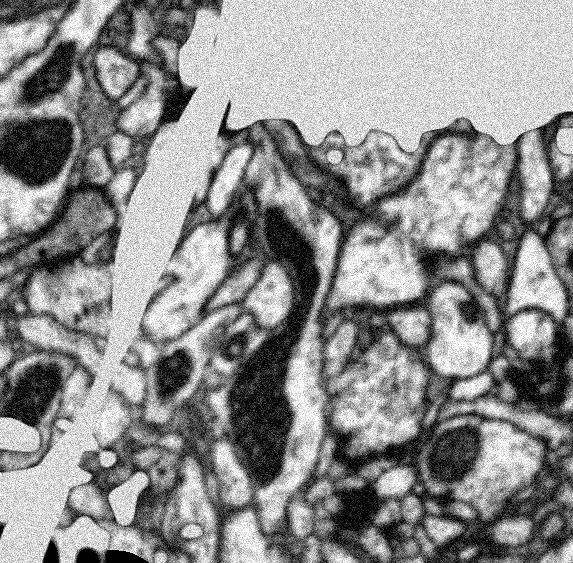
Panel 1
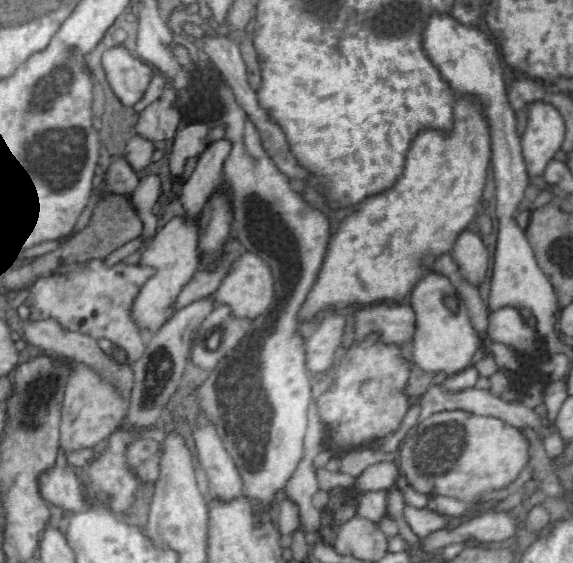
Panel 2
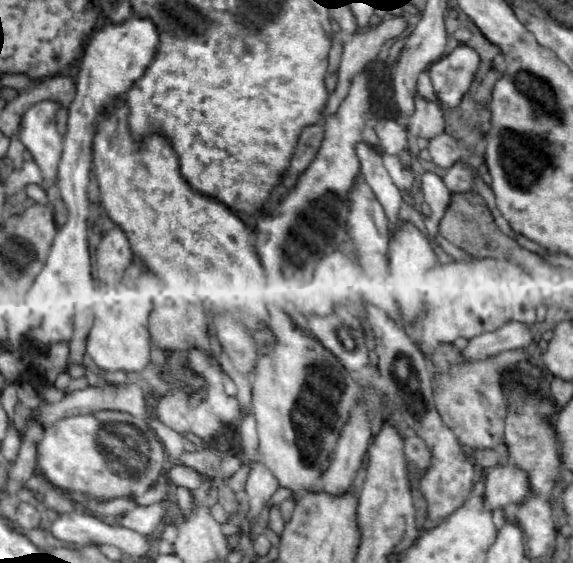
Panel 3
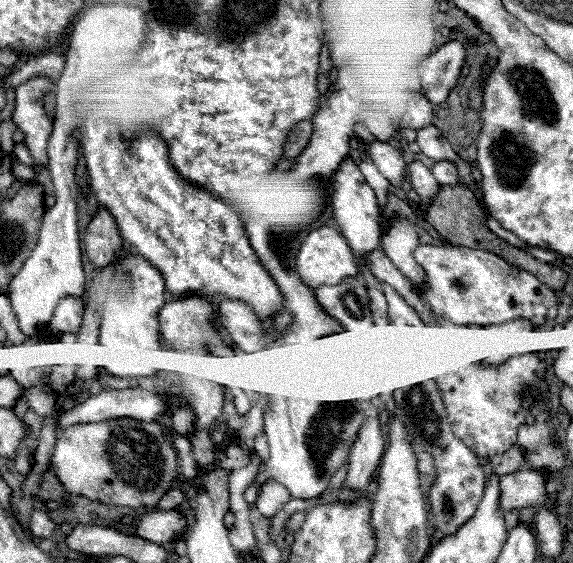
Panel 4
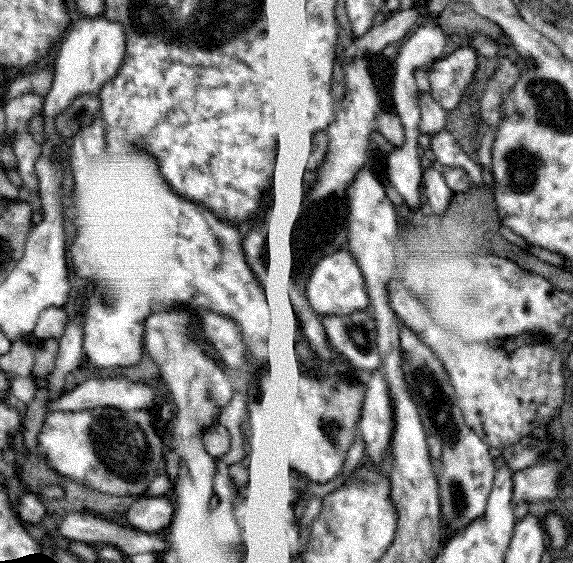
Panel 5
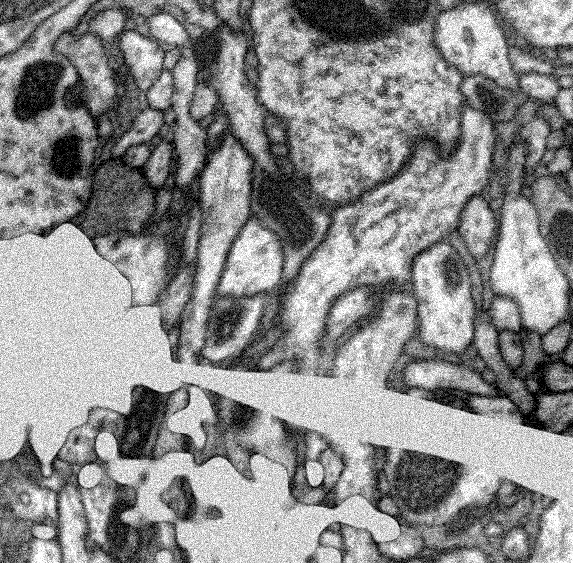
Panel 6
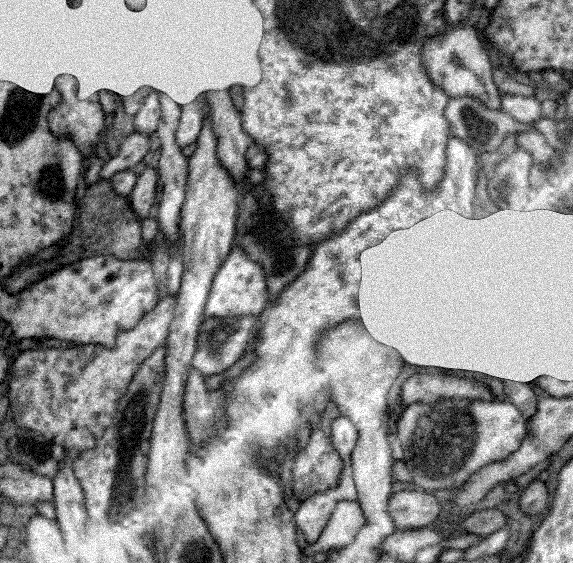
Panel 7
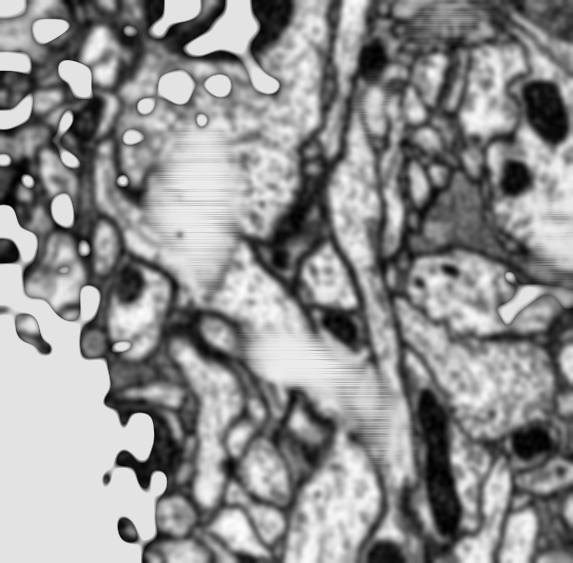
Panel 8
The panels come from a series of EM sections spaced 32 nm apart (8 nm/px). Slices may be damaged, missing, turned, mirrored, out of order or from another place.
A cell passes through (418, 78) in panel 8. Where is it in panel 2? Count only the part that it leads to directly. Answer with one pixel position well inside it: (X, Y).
(129, 77)

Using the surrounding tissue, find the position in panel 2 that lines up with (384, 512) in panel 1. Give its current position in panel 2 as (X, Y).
(368, 506)

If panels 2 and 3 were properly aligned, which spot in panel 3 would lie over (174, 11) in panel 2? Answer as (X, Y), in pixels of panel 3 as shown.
(408, 11)

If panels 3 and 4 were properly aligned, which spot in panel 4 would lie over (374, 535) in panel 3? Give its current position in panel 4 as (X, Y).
(385, 548)

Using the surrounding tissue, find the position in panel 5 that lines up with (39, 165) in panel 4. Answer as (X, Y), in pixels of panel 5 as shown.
(25, 184)

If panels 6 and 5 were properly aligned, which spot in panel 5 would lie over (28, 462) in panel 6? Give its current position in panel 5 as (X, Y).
(548, 445)

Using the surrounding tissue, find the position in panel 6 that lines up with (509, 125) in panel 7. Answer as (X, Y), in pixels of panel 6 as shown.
(524, 98)

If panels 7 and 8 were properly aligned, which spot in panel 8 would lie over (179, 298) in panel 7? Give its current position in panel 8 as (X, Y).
(385, 292)

